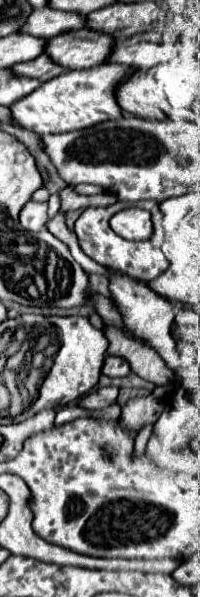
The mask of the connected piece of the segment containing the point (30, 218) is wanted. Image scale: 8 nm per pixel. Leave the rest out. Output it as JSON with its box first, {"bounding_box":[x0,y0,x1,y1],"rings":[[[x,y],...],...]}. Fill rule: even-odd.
{"bounding_box":[19,200,47,232],"rings":[[[29,200],[19,212],[19,220],[25,230],[31,230],[31,232],[41,230],[47,222],[47,202]]]}

